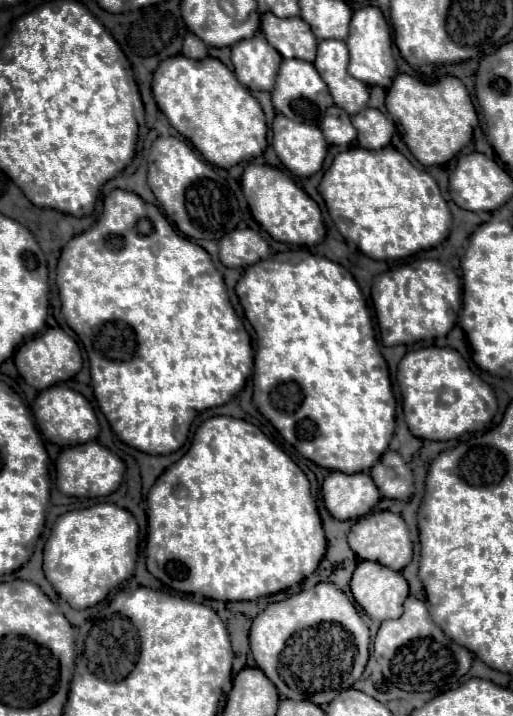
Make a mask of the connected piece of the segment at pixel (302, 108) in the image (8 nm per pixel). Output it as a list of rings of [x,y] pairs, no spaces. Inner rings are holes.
[[[283,60],[281,62],[277,84],[275,84],[275,90],[271,92],[271,96],[273,96],[273,106],[277,112],[287,116],[289,120],[303,122],[303,124],[315,124],[315,126],[319,126],[323,122],[327,108],[333,104],[327,84],[321,80],[315,66],[311,62],[303,62],[303,60]]]

